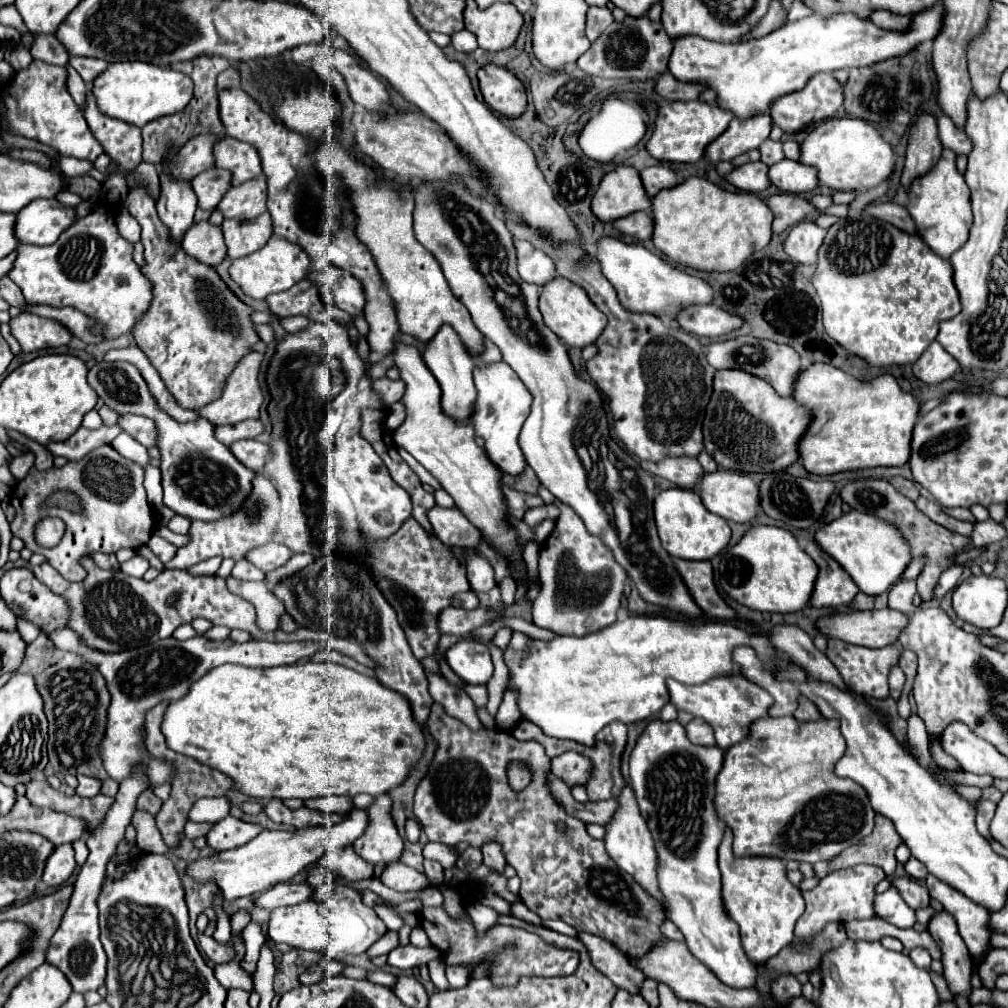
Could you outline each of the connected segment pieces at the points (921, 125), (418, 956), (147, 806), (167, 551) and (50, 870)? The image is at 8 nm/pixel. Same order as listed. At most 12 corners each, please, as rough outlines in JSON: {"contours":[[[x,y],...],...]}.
{"contours":[[[921,115],[911,127],[903,187],[927,175],[943,145],[935,119]],[[397,947],[387,965],[413,969],[431,961],[431,947]],[[153,789],[139,797],[137,809],[159,813],[163,801]],[[151,535],[147,547],[163,563],[175,557],[177,547],[159,537]],[[71,845],[47,859],[43,883],[61,887],[75,871]]]}

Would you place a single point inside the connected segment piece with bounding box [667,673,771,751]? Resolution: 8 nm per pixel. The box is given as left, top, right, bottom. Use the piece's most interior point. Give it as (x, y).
(729, 703)

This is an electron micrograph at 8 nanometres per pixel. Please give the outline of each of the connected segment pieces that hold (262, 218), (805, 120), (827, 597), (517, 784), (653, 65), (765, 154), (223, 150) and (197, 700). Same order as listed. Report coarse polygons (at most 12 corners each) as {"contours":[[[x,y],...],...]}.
{"contours":[[[271,217],[251,223],[225,219],[231,259],[251,255],[273,235]],[[833,73],[781,95],[769,115],[785,133],[831,119],[843,103]],[[815,541],[805,551],[819,565],[811,605],[849,605],[859,593],[847,571]],[[512,762],[507,779],[515,791],[531,783],[531,773],[524,763]],[[647,15],[613,23],[577,59],[589,75],[647,81],[673,39]],[[767,139],[759,145],[761,161],[773,165],[783,159],[781,141]],[[223,137],[213,147],[215,167],[231,171],[237,187],[261,175],[249,143]],[[335,663],[221,665],[167,747],[253,799],[379,795],[425,733]]]}

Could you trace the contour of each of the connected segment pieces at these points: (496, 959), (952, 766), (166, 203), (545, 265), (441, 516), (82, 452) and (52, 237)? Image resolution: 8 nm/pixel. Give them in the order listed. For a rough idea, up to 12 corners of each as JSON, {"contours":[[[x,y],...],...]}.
{"contours":[[[423,909],[445,965],[487,959],[493,983],[521,975],[573,975],[575,951],[523,929],[491,927],[477,939],[467,913]],[[939,739],[929,741],[929,752],[940,767],[961,769],[953,757],[943,751]],[[161,175],[157,213],[181,245],[193,225],[191,183]],[[515,241],[517,271],[527,283],[555,277],[555,263],[527,241]],[[427,511],[447,547],[479,545],[479,529],[459,511]],[[81,427],[63,443],[49,443],[53,455],[79,461],[111,443],[119,427]],[[57,199],[17,215],[19,243],[51,245],[77,221]]]}

